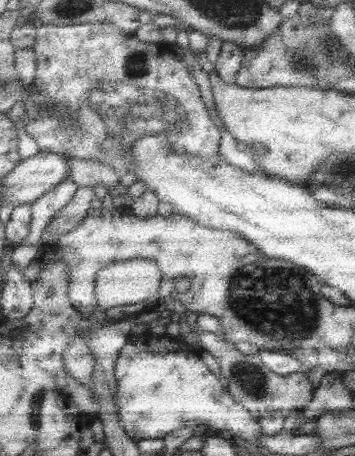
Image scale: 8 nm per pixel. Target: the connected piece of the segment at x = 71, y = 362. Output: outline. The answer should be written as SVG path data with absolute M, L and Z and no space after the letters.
M85 337L75 340L65 350L65 359L68 374L82 385L93 388L97 358L92 354L88 340Z

